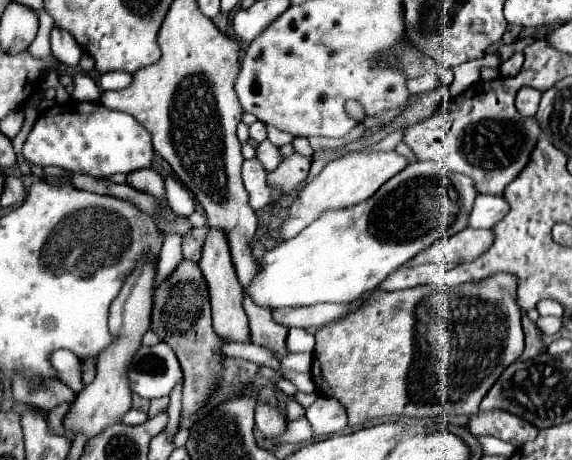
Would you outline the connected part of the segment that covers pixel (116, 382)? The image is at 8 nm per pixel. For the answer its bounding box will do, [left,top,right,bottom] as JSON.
[66,258,156,438]

